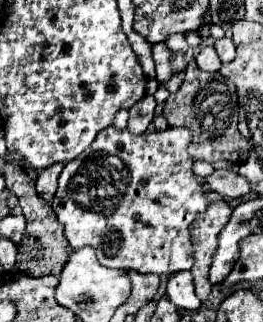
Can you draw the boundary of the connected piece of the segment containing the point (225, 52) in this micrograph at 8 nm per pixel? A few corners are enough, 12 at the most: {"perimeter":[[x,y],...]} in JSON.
{"perimeter":[[222,37],[214,43],[222,63],[232,61],[236,55],[230,37]]}

